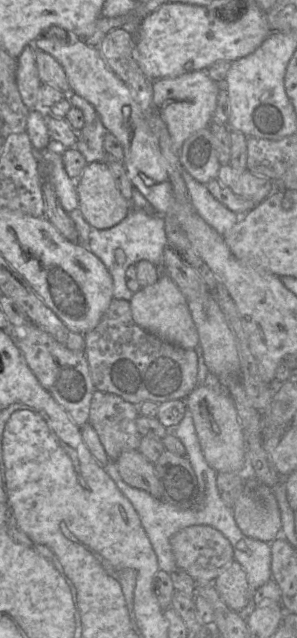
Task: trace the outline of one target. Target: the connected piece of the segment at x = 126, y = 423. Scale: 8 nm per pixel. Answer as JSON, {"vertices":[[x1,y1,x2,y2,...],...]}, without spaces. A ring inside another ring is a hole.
{"vertices":[[95,390,90,405,89,420,99,436,109,461,116,461,126,450,138,450,140,435,136,420,139,407,120,396]]}

